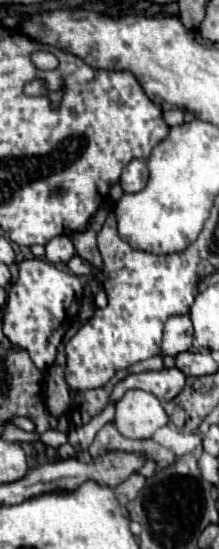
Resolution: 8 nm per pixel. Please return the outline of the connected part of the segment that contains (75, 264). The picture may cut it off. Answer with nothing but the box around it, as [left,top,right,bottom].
[66,255,92,275]

